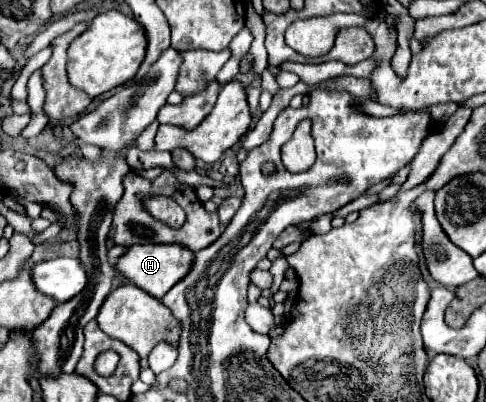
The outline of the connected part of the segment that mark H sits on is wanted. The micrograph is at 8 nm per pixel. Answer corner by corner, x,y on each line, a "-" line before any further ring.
144,243
144,245
132,245
126,255
122,255
116,263
116,269
136,287
144,289
146,293
162,299
178,281
182,281
194,265
194,251
186,249
184,245
170,243
170,245
158,245
158,243

